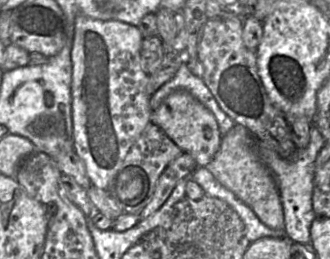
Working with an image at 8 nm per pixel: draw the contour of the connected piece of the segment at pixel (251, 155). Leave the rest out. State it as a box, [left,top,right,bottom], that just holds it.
[206,123,285,229]

